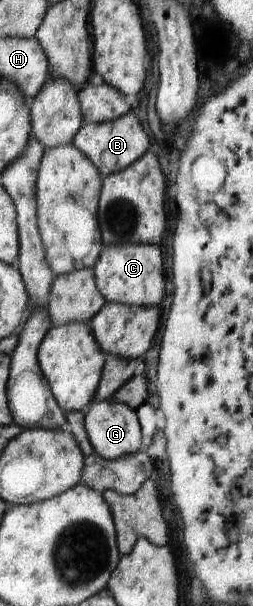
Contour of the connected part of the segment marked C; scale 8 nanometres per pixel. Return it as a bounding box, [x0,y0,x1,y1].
[92,245,165,306]

